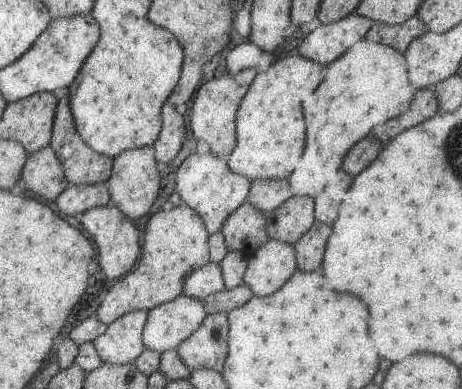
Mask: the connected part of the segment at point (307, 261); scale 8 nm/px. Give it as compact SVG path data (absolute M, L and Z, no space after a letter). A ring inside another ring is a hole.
M314 220L312 227L300 236L300 239L293 245L297 271L318 270L330 232L330 225Z

